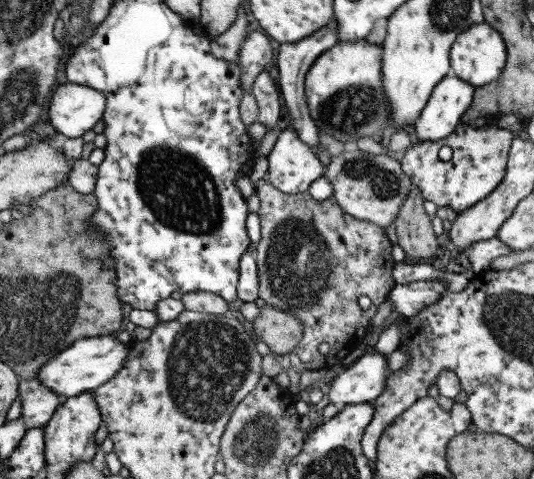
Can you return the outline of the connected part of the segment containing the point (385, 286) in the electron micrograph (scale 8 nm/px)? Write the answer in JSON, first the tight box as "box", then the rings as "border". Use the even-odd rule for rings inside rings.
{"box":[252,175,397,371],"border":[[[267,175],[254,185],[254,191],[261,200],[258,212],[261,239],[252,246],[259,274],[258,297],[273,308],[300,320],[304,334],[294,352],[299,356],[305,371],[329,370],[335,364],[340,364],[343,358],[363,342],[379,304],[386,301],[396,285],[393,281],[393,267],[397,262],[391,257],[393,244],[382,226],[353,218],[332,196],[317,201],[308,193],[287,195],[277,190]],[[359,296],[367,296],[371,300],[367,310],[359,305]],[[323,342],[331,348],[327,354],[319,352],[319,344]]]}

